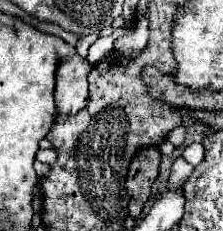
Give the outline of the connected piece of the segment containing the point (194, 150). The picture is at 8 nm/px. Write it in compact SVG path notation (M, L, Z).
M192 143L190 147L186 147L184 153L182 153L182 157L184 157L188 163L198 165L198 163L204 159L204 147L202 147L202 143Z

